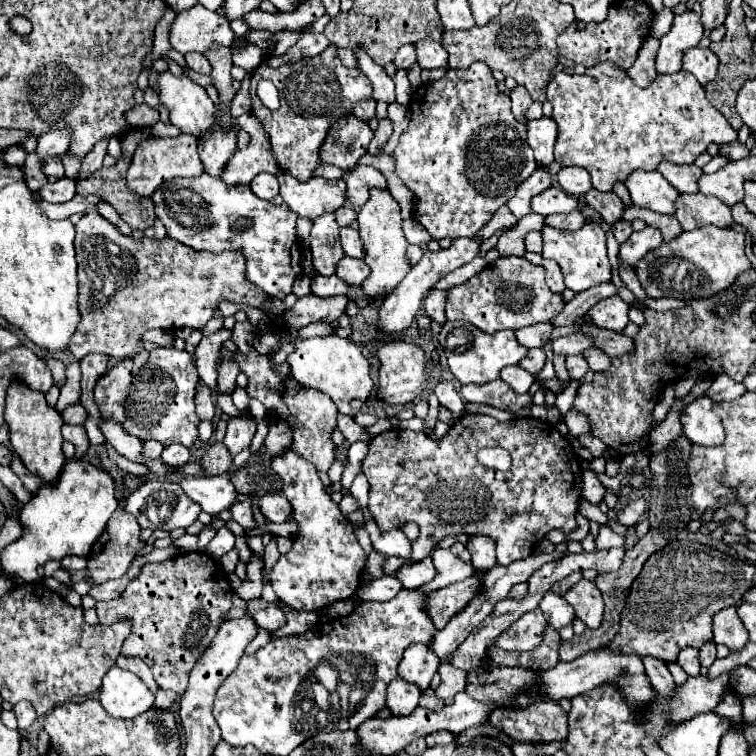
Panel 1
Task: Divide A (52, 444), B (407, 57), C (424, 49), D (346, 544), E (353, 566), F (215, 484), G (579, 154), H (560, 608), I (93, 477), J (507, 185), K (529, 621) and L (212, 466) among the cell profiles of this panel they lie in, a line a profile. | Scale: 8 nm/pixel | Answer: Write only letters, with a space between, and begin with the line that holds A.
A
B
C
D E
F
G
H
I
J
K
L

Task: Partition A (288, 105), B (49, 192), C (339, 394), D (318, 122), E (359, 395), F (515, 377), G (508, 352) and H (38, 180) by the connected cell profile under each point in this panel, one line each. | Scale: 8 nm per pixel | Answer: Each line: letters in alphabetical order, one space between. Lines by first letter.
A D
B
C E
F
G
H

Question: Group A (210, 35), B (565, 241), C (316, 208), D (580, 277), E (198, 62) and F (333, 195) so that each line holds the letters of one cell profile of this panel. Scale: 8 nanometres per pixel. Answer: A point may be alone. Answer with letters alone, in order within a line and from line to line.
A
B D
C F
E

